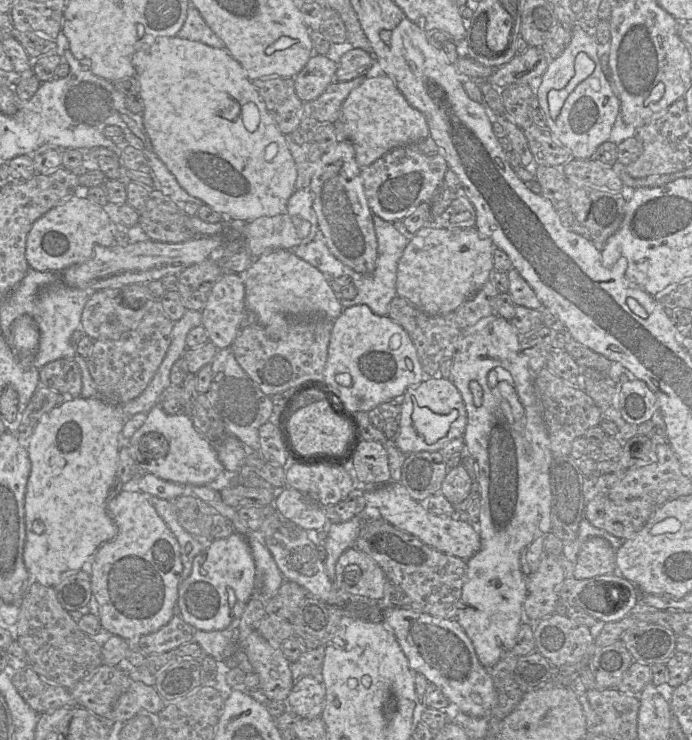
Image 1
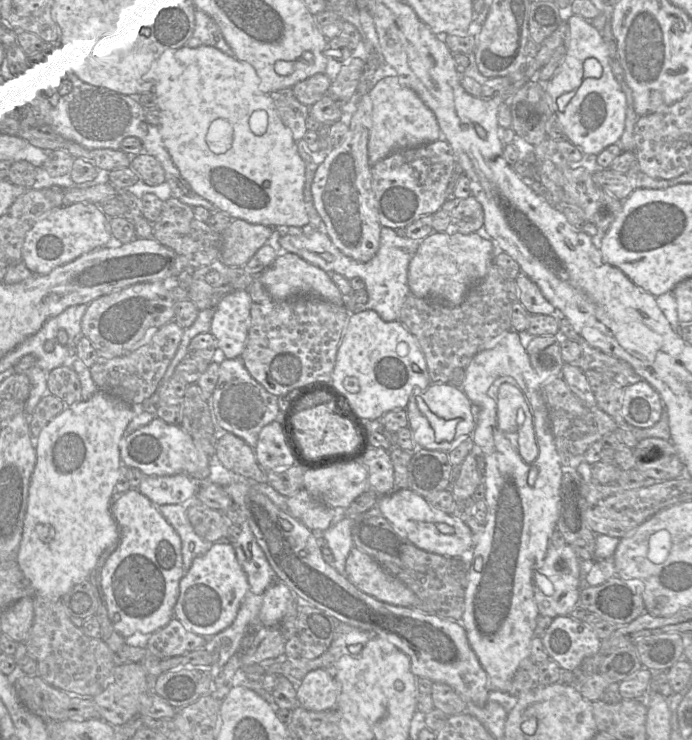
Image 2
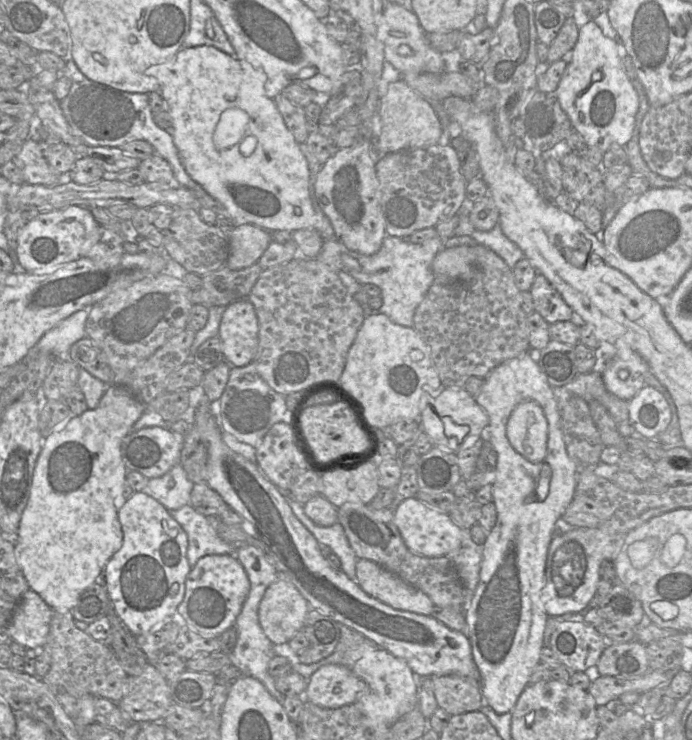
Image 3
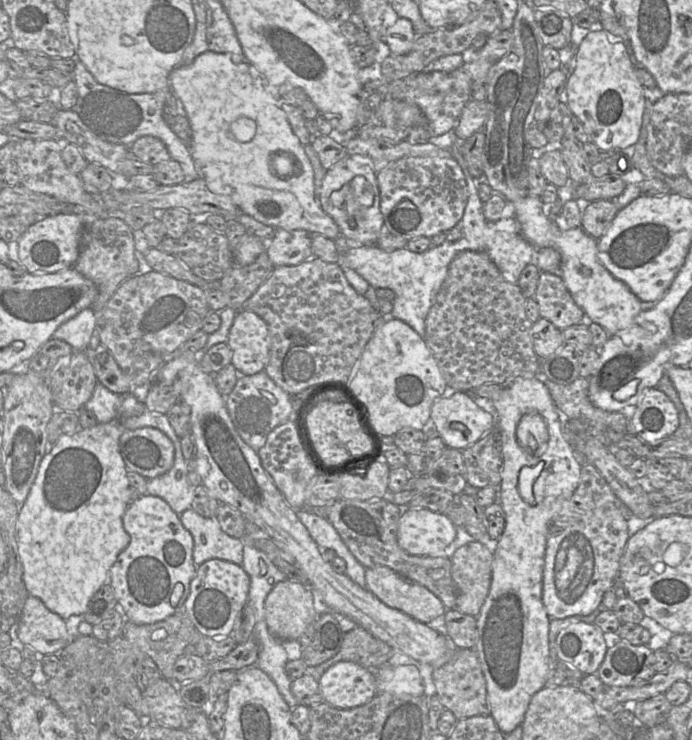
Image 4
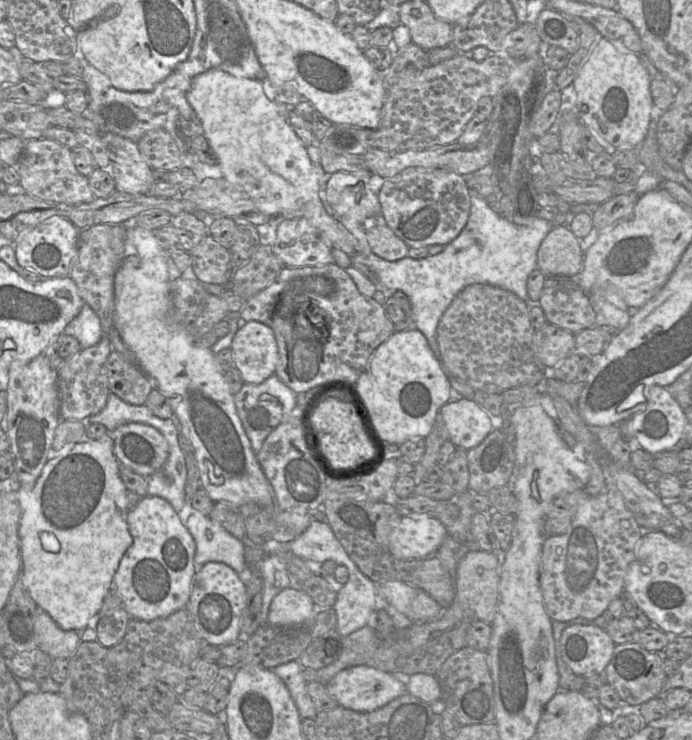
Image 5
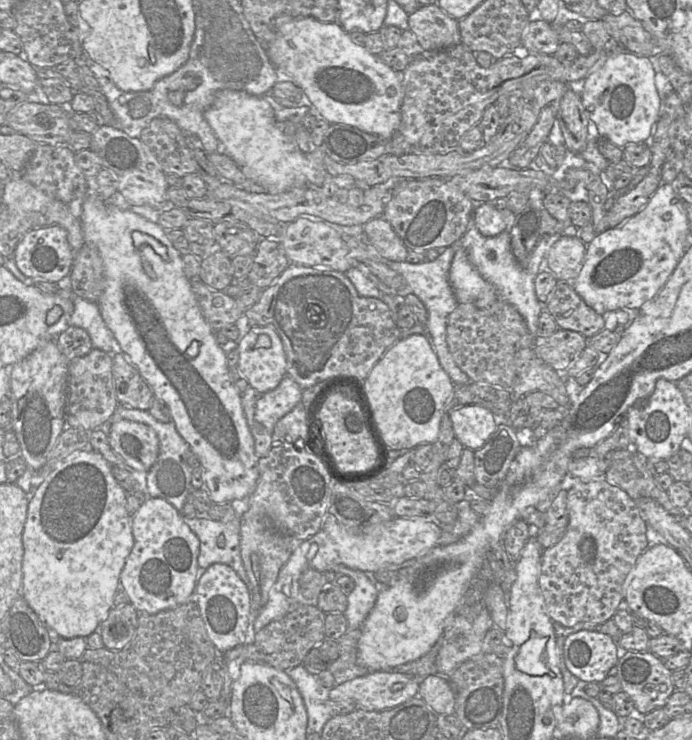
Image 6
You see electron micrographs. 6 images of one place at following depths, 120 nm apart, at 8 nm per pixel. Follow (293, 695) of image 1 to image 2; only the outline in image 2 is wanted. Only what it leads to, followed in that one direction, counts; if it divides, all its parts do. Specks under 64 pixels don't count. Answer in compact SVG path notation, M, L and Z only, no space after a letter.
M317 669L305 675L297 683L297 706L322 712L336 708L340 686L331 671Z

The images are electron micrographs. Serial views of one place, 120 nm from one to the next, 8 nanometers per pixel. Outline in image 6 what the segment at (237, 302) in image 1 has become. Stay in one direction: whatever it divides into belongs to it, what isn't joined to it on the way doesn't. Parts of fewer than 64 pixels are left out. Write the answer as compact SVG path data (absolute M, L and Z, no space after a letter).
M273 326L250 327L248 333L238 341L238 369L249 385L260 392L276 388L286 371L286 355L281 338Z

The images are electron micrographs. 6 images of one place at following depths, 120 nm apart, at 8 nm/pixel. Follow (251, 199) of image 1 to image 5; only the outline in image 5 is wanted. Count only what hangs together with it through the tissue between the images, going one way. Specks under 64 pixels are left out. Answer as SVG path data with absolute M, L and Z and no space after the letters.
M211 68L199 75L197 75L191 84L191 87L187 93L187 100L194 109L197 117L199 118L202 128L204 130L204 136L207 138L211 148L216 154L218 165L223 173L223 177L232 185L239 188L249 195L253 200L256 207L265 215L270 217L271 220L280 221L280 219L292 219L292 218L306 218L314 227L320 229L325 233L328 239L331 241L333 247L339 248L349 257L359 253L359 242L357 239L344 227L344 225L334 217L334 214L330 214L324 207L321 199L319 198L319 179L316 174L316 166L311 161L307 154L306 146L301 139L294 132L290 123L280 114L278 110L278 102L270 100L264 93L263 82L259 79L249 79L245 77L235 76L227 71Z

